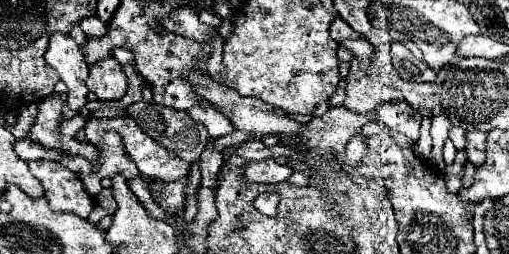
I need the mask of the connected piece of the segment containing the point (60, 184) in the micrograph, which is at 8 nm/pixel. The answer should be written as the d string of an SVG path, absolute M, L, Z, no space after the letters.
M32 161L28 166L30 172L42 182L44 196L52 210L72 212L80 218L88 218L96 206L96 200L86 192L82 178L76 172L56 161Z

